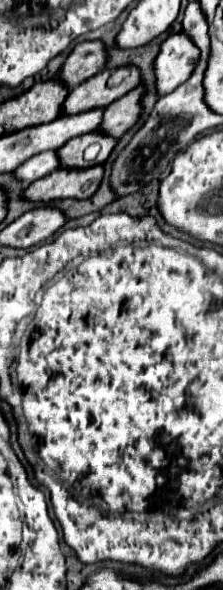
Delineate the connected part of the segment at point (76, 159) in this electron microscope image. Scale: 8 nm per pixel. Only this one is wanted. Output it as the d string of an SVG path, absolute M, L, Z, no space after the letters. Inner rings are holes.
M96 129L94 133L86 133L82 137L74 137L74 141L68 141L62 149L58 149L58 157L62 161L62 167L84 169L84 167L104 163L116 145L118 145L116 137L106 137L104 133L98 133L98 129ZM92 143L98 143L102 149L94 161L84 161L84 149Z

